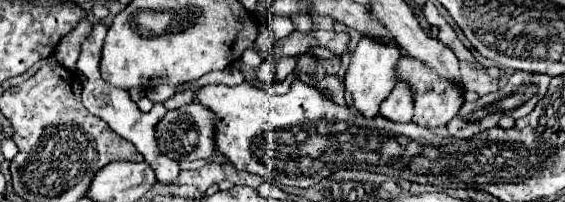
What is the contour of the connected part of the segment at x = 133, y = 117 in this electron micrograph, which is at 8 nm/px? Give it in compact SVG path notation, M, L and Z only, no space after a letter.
M94 24L94 30L92 34L82 42L82 56L78 60L78 70L84 74L86 78L86 84L82 88L82 102L86 106L88 112L92 112L94 116L102 118L116 134L120 134L122 138L130 140L138 150L140 154L144 156L144 160L152 166L156 178L160 182L174 182L174 178L178 176L180 168L178 168L178 162L168 158L166 154L162 154L158 150L158 140L156 140L156 124L162 120L162 114L166 114L166 108L164 104L154 104L154 108L150 112L142 112L136 102L130 98L128 90L124 88L116 88L116 86L110 86L108 82L102 80L100 76L100 58L102 58L102 44L104 44L104 36L106 36L106 26L104 24Z

